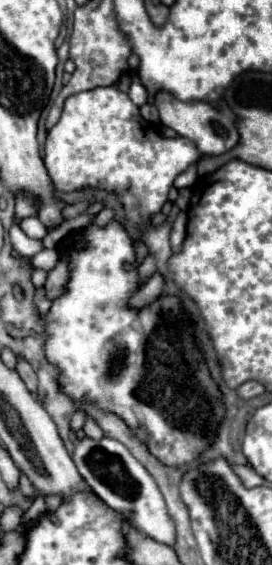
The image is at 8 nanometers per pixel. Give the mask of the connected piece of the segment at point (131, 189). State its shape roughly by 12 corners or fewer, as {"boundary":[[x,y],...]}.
{"boundary":[[116,86],[70,96],[44,164],[114,192],[140,232],[200,154]]}

